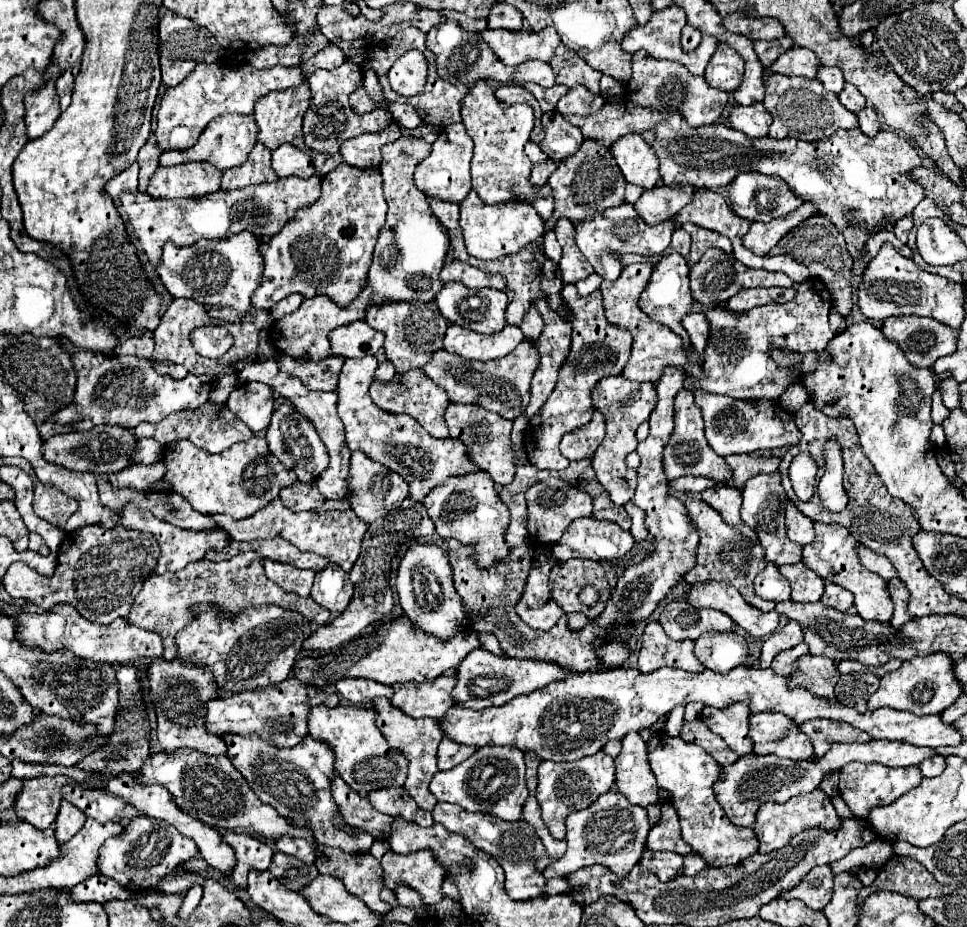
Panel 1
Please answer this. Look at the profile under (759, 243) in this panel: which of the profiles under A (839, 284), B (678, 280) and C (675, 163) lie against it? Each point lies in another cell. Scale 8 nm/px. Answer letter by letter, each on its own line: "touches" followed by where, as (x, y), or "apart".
A: touches (793, 229)
B: apart
C: touches (814, 205)

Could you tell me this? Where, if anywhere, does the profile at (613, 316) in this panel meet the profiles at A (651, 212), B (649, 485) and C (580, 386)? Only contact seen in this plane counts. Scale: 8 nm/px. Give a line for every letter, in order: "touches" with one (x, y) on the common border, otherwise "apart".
A: apart
B: touches (674, 367)
C: touches (617, 325)

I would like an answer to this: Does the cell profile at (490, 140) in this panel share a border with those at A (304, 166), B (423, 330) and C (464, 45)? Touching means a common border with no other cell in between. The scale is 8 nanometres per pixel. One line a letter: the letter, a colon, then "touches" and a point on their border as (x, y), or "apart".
A: apart
B: apart
C: touches (477, 81)

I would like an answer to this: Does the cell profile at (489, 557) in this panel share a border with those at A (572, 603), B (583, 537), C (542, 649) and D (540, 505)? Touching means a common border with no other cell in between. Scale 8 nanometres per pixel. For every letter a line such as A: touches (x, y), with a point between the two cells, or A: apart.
A: apart
B: apart
C: touches (504, 541)
D: apart

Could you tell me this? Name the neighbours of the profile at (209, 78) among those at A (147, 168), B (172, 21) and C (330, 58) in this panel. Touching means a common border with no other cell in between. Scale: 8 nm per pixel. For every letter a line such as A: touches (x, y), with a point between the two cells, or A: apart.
A: touches (156, 142)
B: touches (194, 68)
C: touches (303, 71)

